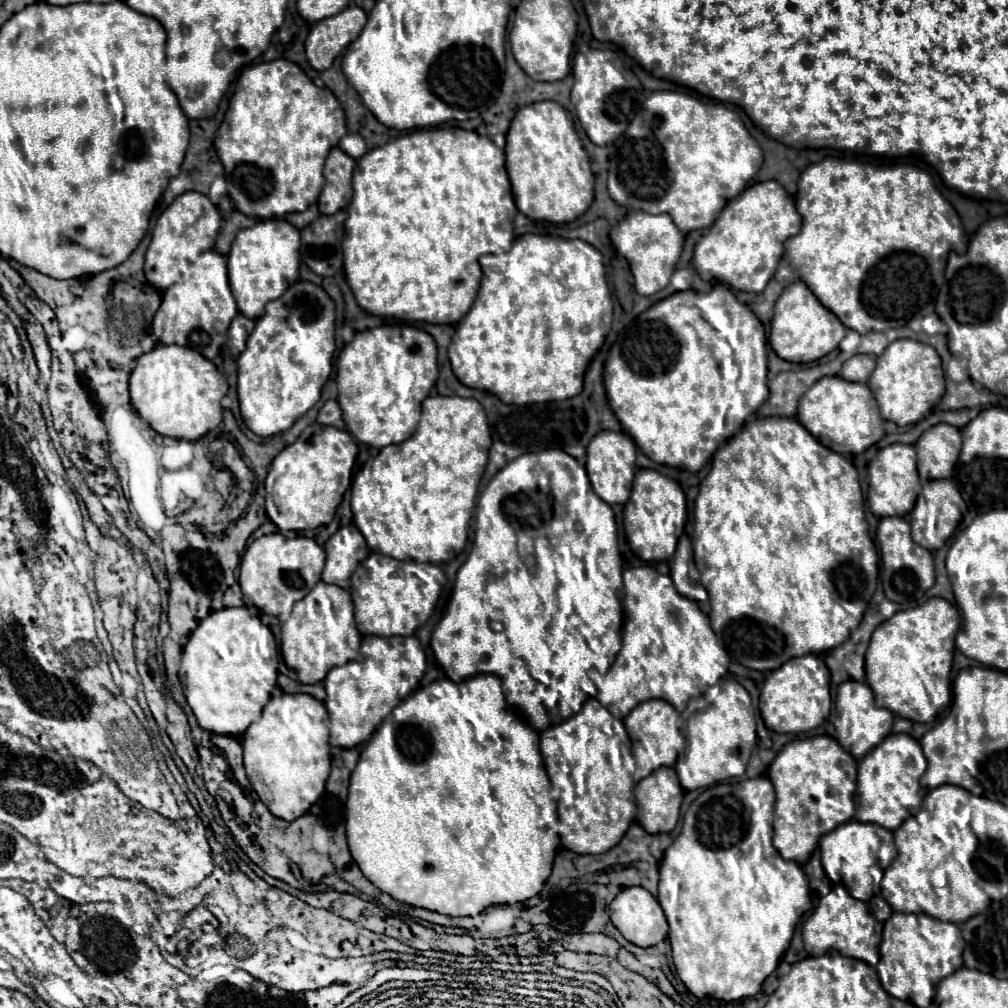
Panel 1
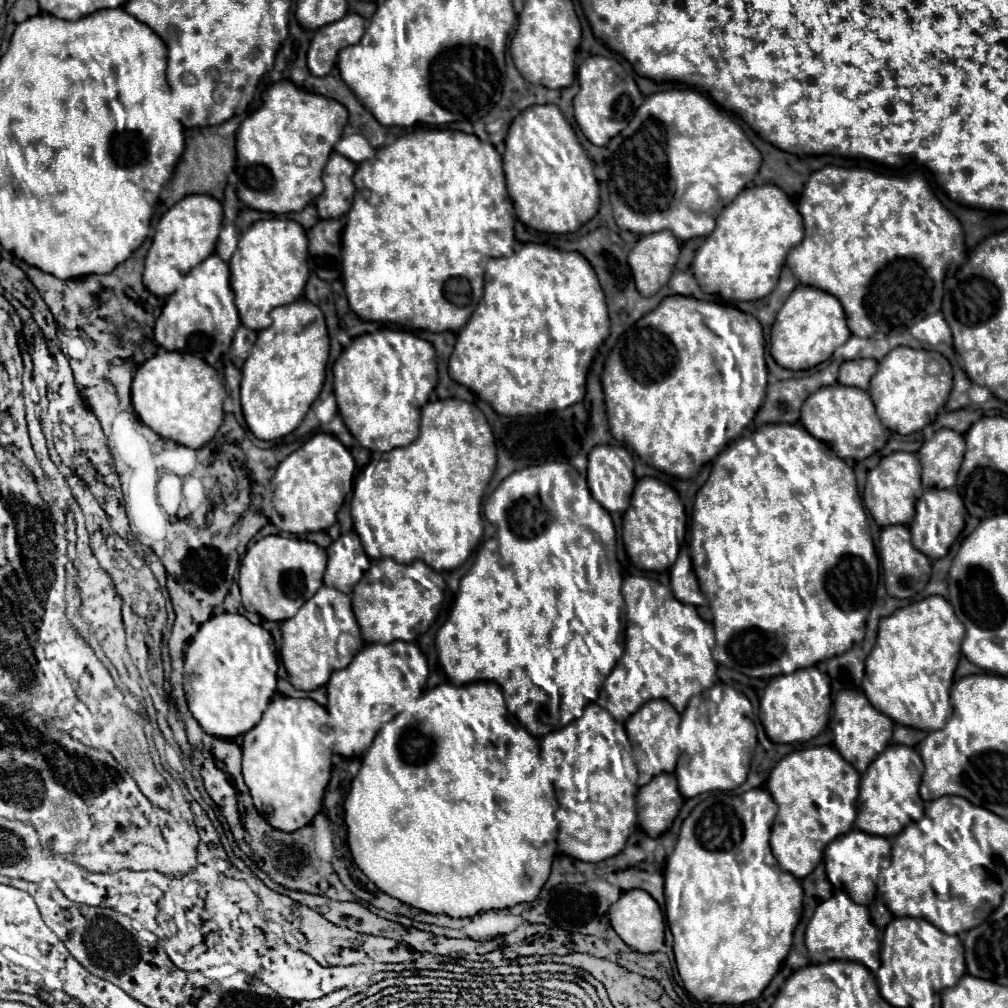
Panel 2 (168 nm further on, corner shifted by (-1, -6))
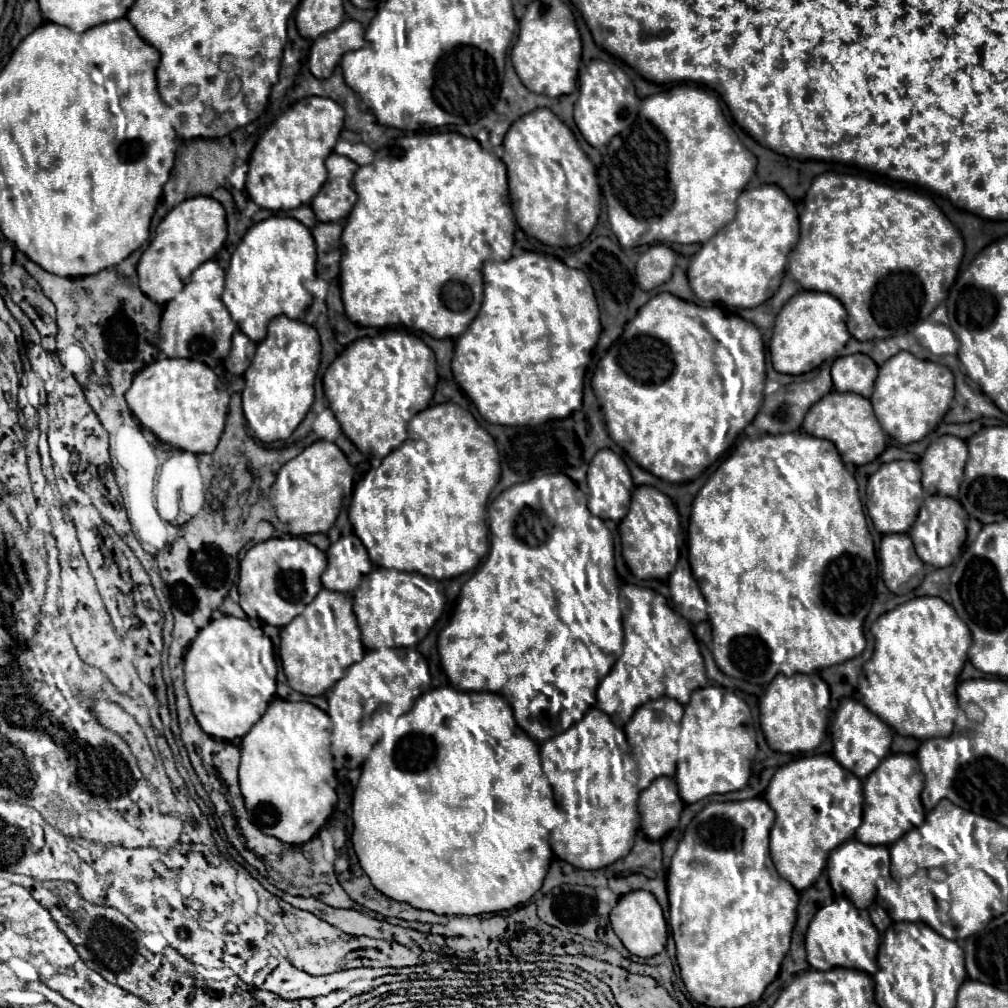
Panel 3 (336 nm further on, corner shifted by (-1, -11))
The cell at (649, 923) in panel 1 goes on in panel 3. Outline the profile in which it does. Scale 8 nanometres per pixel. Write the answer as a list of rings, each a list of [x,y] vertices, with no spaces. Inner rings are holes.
[[[640,889],[640,891],[630,891],[628,895],[622,895],[618,905],[610,913],[610,925],[612,925],[614,933],[620,937],[620,941],[624,943],[624,947],[636,957],[644,957],[644,959],[654,957],[666,945],[668,929],[666,929],[664,913],[662,913],[662,907],[658,905],[658,901],[654,899],[654,895],[648,891]]]

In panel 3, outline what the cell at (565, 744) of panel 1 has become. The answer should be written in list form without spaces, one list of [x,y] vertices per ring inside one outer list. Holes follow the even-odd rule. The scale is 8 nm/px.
[[[592,707],[578,725],[572,725],[568,731],[548,739],[540,747],[542,769],[552,783],[556,805],[564,811],[564,825],[550,833],[552,851],[578,869],[600,869],[614,863],[620,857],[626,857],[634,845],[634,838],[640,815],[638,798],[644,789],[638,789],[638,769],[631,757],[631,749],[623,729],[612,725],[610,717],[596,707]]]

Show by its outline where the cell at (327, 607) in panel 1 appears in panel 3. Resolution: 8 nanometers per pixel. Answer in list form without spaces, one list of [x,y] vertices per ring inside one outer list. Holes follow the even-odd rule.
[[[322,589],[304,611],[280,631],[280,661],[288,677],[288,685],[302,695],[326,693],[350,667],[364,657],[360,629],[352,613],[352,595]]]

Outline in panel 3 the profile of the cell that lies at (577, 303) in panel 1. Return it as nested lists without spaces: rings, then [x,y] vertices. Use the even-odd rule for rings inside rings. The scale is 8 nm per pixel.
[[[514,247],[508,261],[484,263],[482,309],[456,339],[452,373],[460,389],[490,423],[540,425],[550,419],[564,419],[582,407],[586,367],[600,333],[600,311],[588,277],[556,257]]]

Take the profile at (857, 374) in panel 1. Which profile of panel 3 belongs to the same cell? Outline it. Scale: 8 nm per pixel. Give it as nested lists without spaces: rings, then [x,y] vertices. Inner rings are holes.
[[[862,353],[838,357],[832,365],[834,389],[840,393],[858,393],[870,397],[874,391],[874,381],[878,377],[878,365]]]

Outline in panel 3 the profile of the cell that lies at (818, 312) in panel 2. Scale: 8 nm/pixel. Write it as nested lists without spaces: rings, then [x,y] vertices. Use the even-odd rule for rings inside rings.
[[[800,291],[778,313],[770,341],[770,359],[776,371],[788,375],[808,373],[844,349],[850,333],[846,329],[846,309],[830,293]]]

